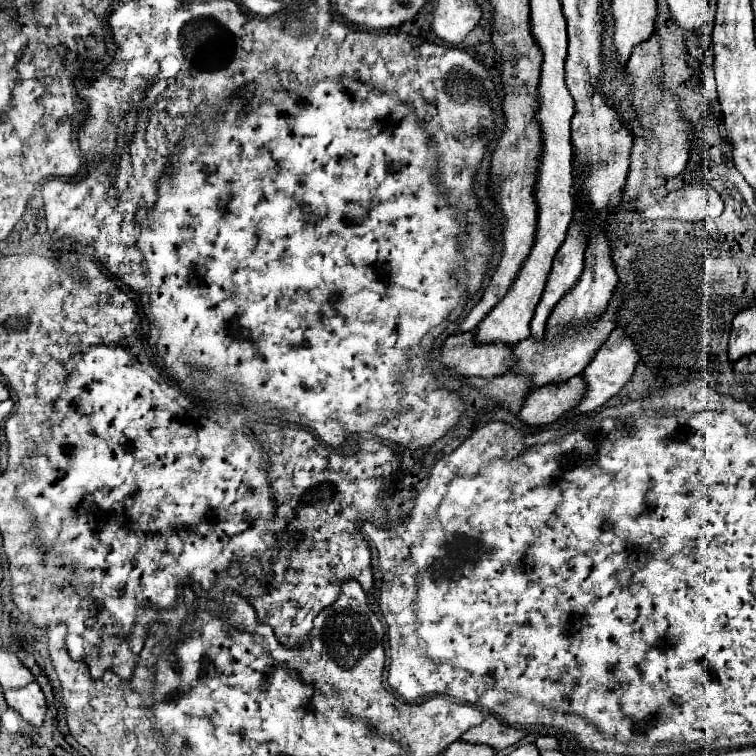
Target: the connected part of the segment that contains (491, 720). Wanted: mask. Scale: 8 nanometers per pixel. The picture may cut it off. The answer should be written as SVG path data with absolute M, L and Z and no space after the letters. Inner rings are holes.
M487 715L481 725L471 727L469 731L465 731L461 735L461 739L469 741L469 743L487 743L493 749L505 749L505 747L511 747L517 741L521 741L525 735L527 735L527 731L515 729L511 725L501 723L493 715Z

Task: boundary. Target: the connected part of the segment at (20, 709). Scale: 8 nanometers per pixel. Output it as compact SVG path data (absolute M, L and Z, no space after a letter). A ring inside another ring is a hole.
M33 681L31 685L23 687L23 689L9 689L5 691L5 701L9 703L9 707L13 707L17 713L21 713L21 717L31 723L31 725L43 725L45 721L45 713L47 713L47 701L45 695L41 691L41 687L37 685L37 681Z

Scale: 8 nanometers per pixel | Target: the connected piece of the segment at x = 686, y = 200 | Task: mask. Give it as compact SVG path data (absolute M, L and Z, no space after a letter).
M711 183L687 187L681 197L671 193L665 201L651 205L643 211L643 219L679 219L679 221L709 221L723 213L723 197Z

